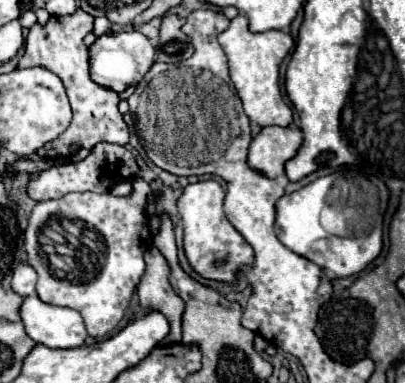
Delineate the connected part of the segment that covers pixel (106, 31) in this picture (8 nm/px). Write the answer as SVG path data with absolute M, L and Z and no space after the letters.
M96 17L94 19L94 35L102 37L102 35L114 35L114 27L106 17Z

